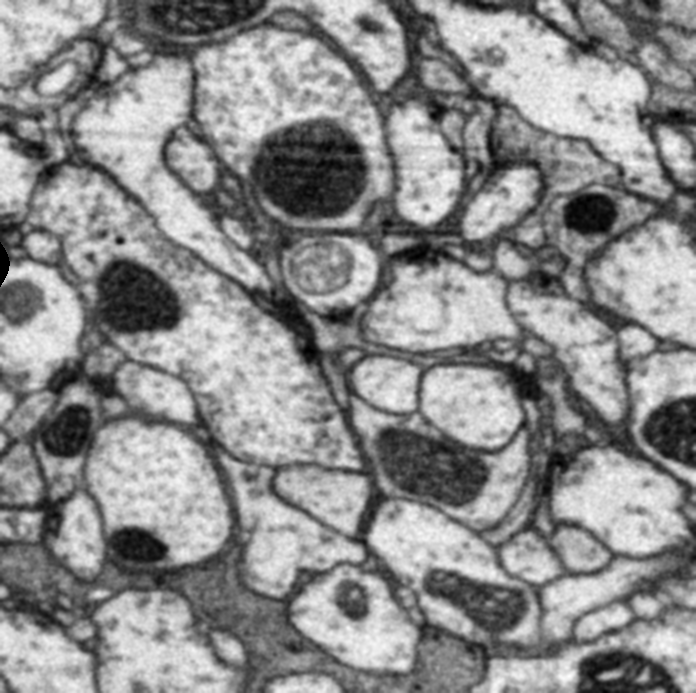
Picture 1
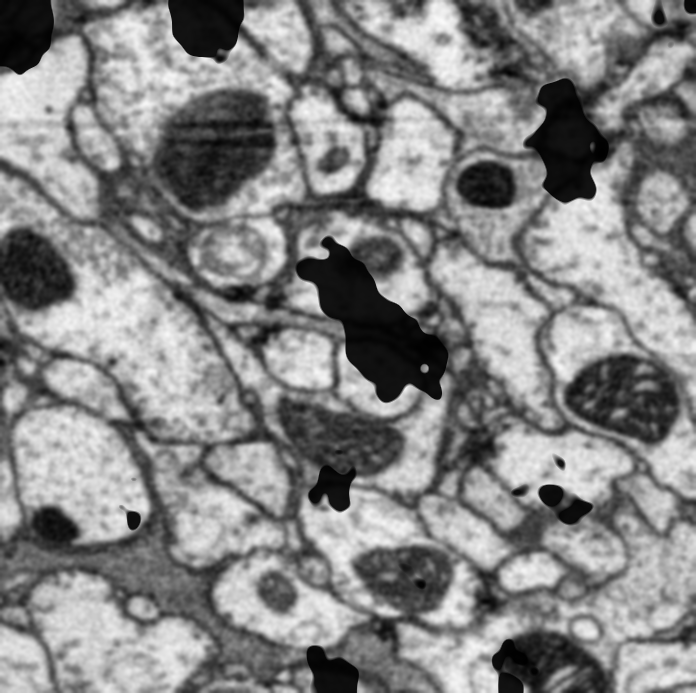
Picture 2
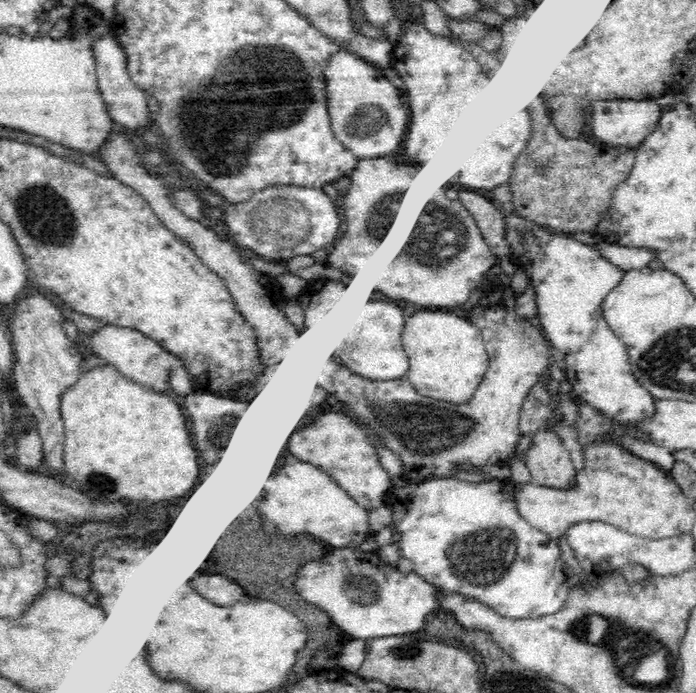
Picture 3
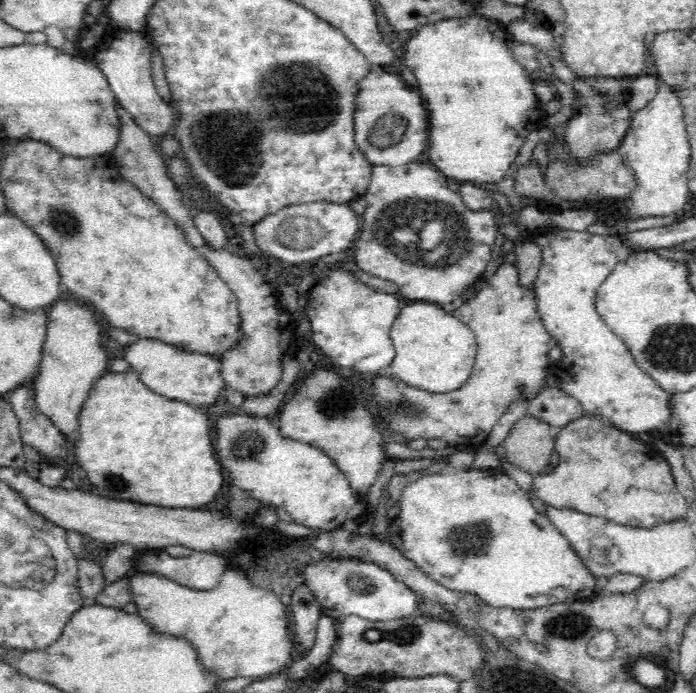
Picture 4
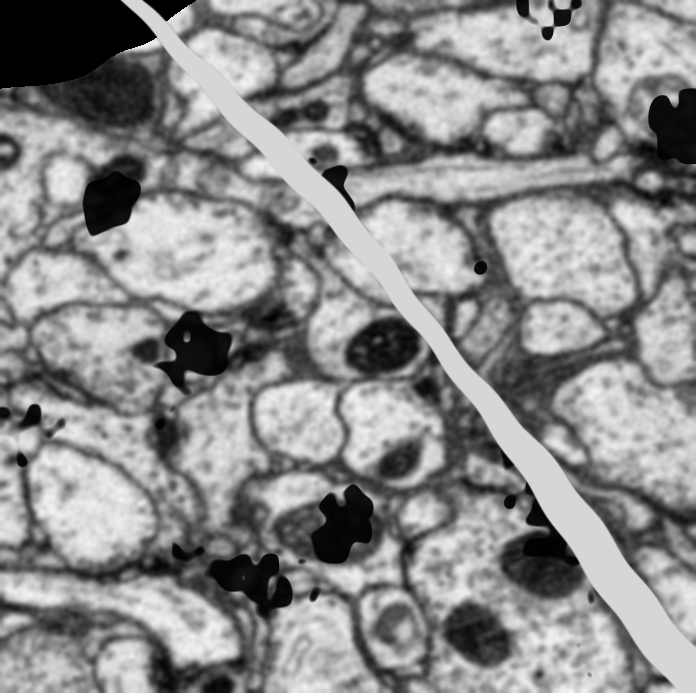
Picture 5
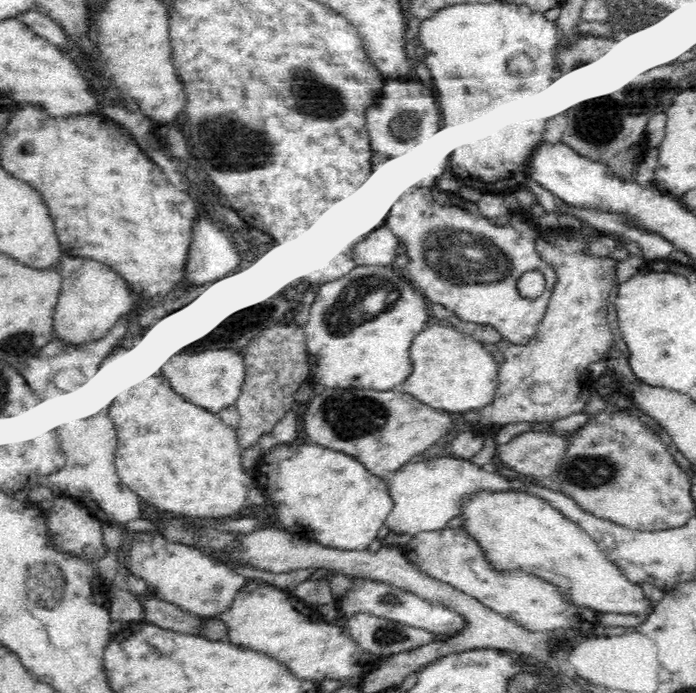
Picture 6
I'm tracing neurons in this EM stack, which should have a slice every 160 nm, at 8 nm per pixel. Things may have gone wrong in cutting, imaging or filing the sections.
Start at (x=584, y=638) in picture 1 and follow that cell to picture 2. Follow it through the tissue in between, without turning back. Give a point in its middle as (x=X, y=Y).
(x=534, y=570)

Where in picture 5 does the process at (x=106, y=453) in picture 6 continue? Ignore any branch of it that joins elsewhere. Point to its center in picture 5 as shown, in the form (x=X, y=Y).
(x=645, y=220)

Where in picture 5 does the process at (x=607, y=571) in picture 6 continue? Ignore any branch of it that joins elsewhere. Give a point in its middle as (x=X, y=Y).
(x=215, y=256)

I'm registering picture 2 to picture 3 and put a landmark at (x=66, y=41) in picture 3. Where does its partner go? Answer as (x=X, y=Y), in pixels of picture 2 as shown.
(x=45, y=72)

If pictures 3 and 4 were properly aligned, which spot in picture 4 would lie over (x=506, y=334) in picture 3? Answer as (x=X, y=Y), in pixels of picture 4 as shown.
(x=493, y=325)

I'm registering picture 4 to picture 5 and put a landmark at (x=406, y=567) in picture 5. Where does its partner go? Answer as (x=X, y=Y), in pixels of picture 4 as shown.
(x=371, y=183)

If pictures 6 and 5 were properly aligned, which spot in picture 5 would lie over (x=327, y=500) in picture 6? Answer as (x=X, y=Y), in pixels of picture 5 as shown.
(x=399, y=242)

